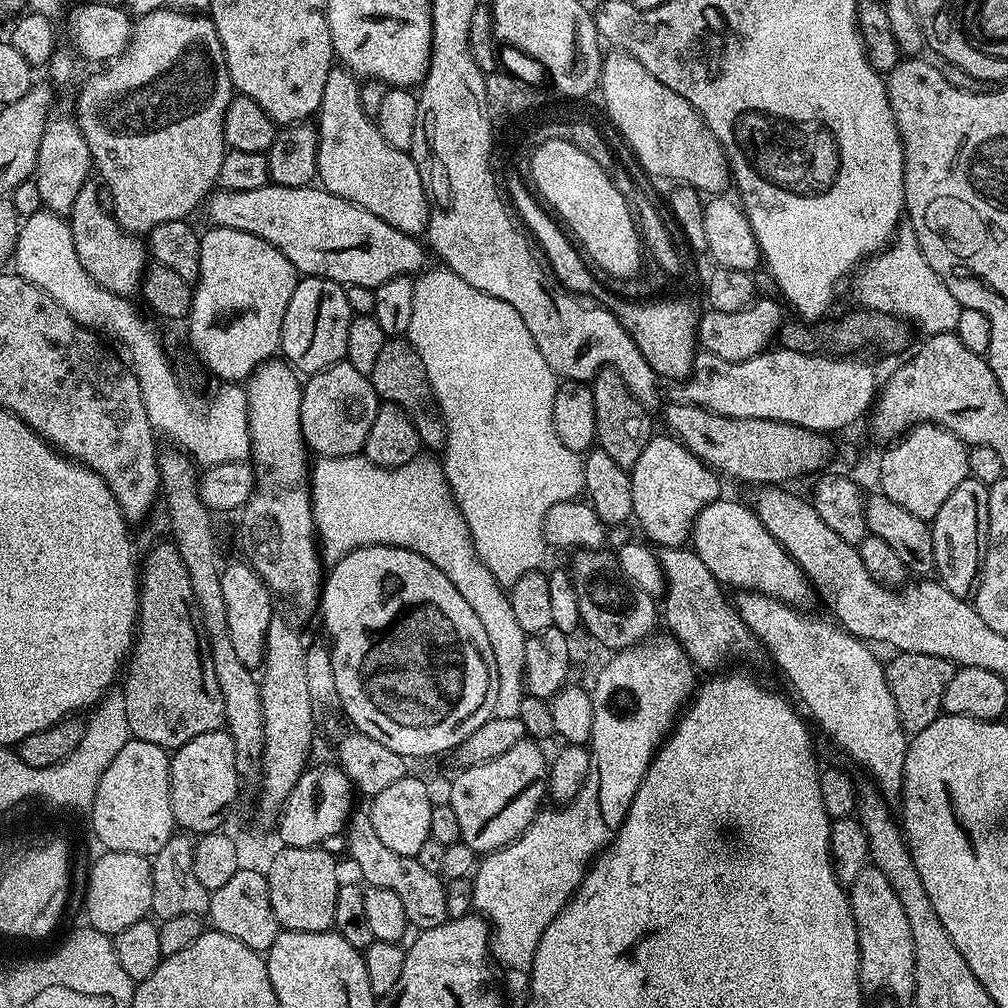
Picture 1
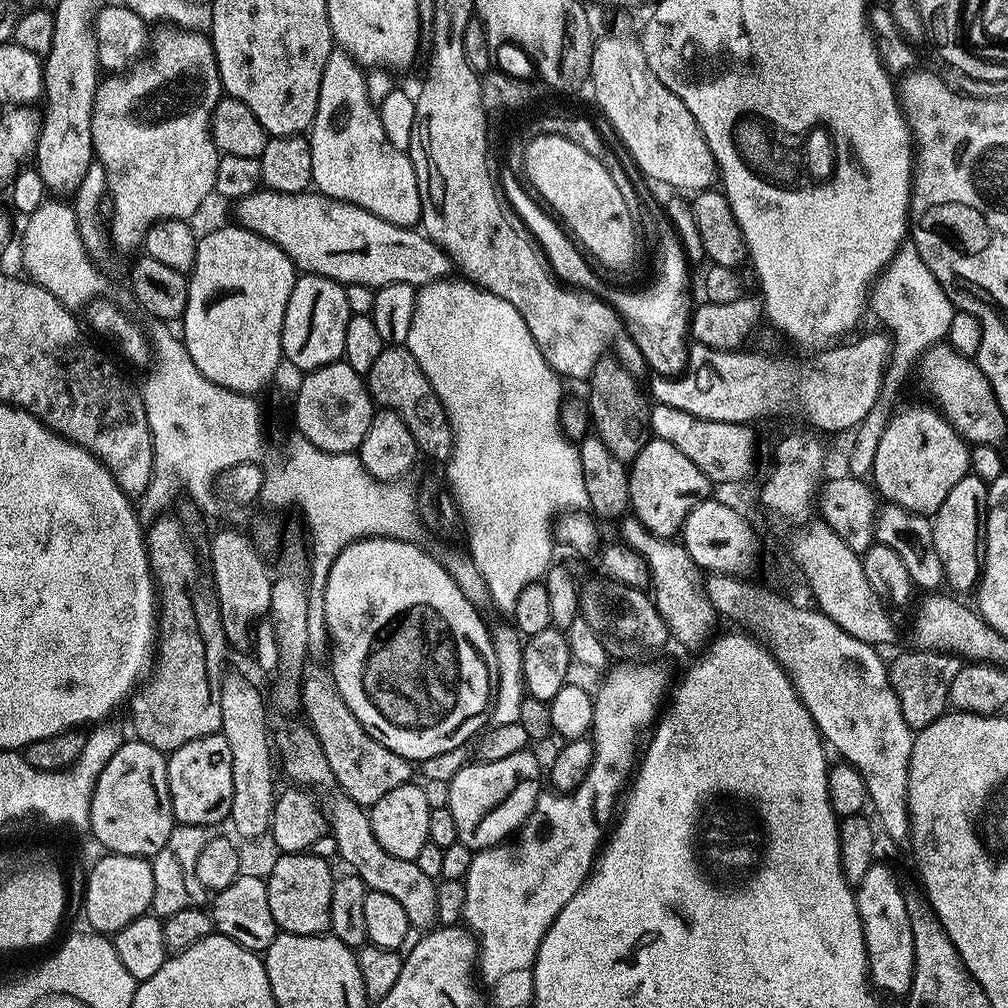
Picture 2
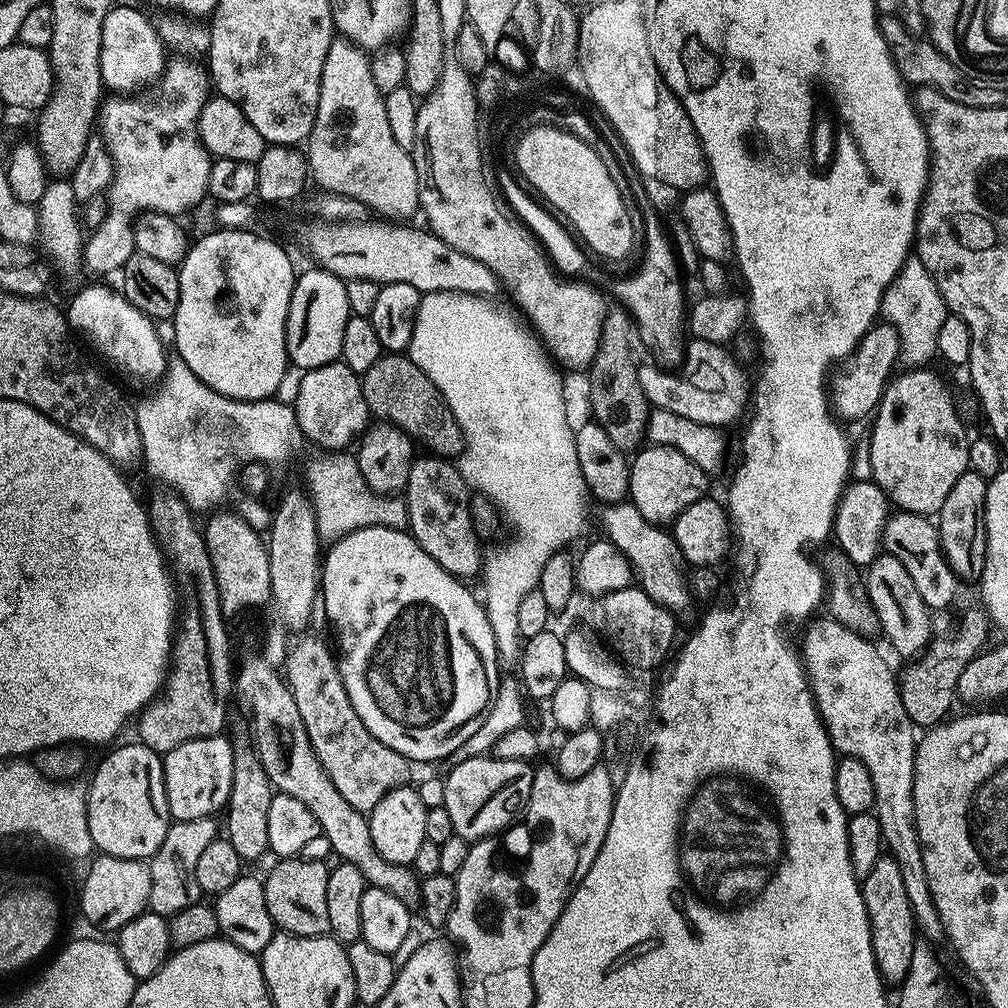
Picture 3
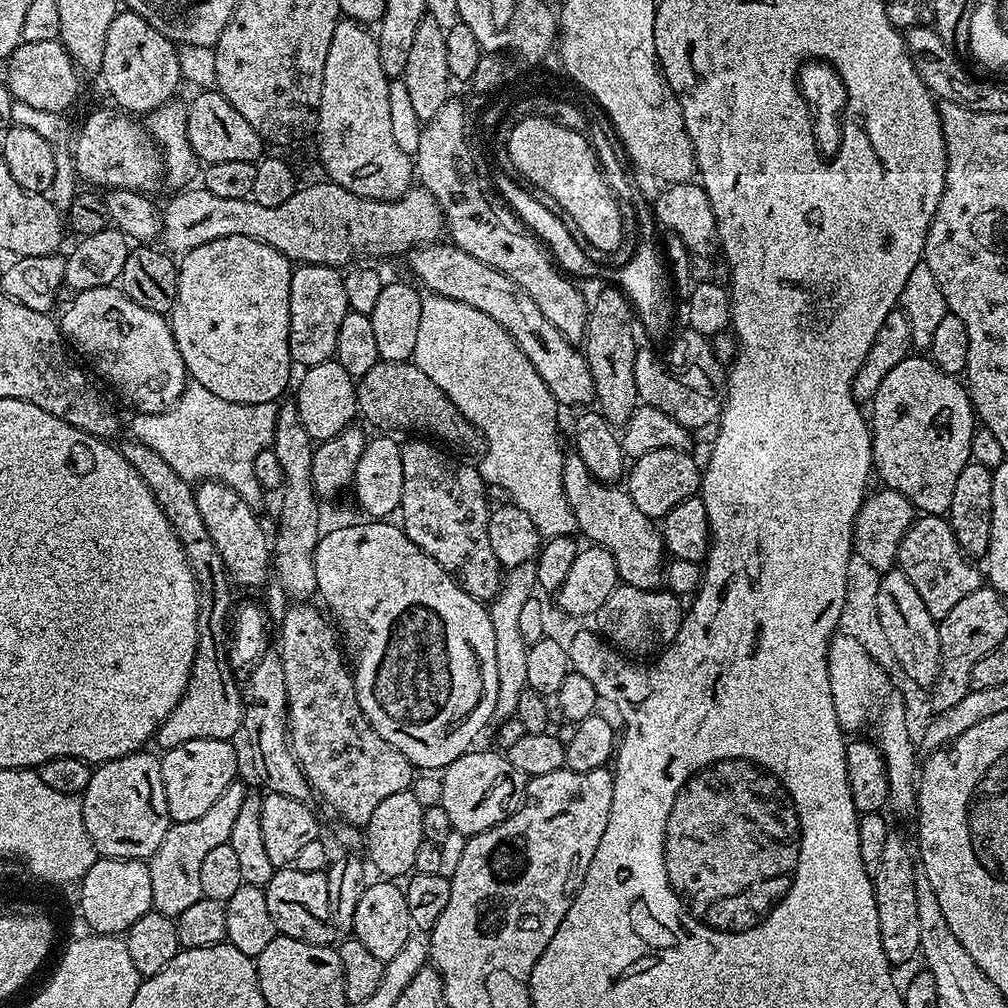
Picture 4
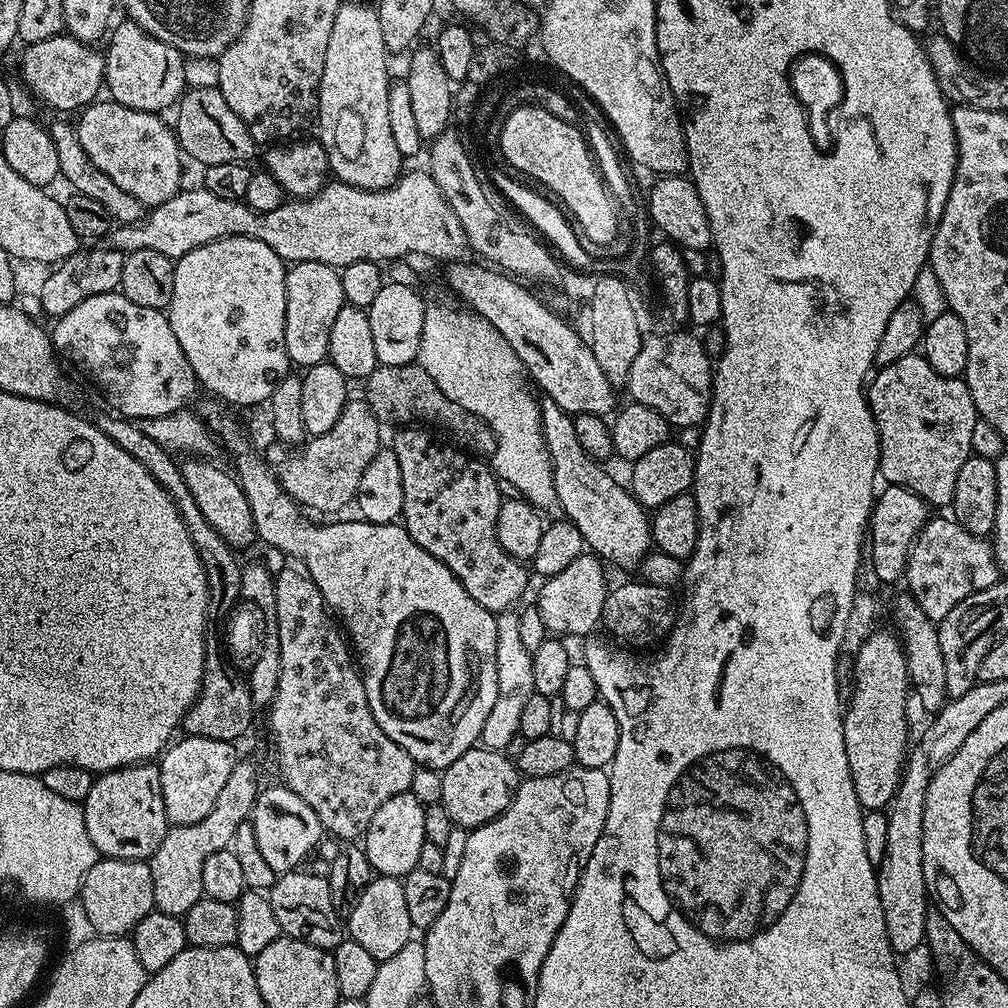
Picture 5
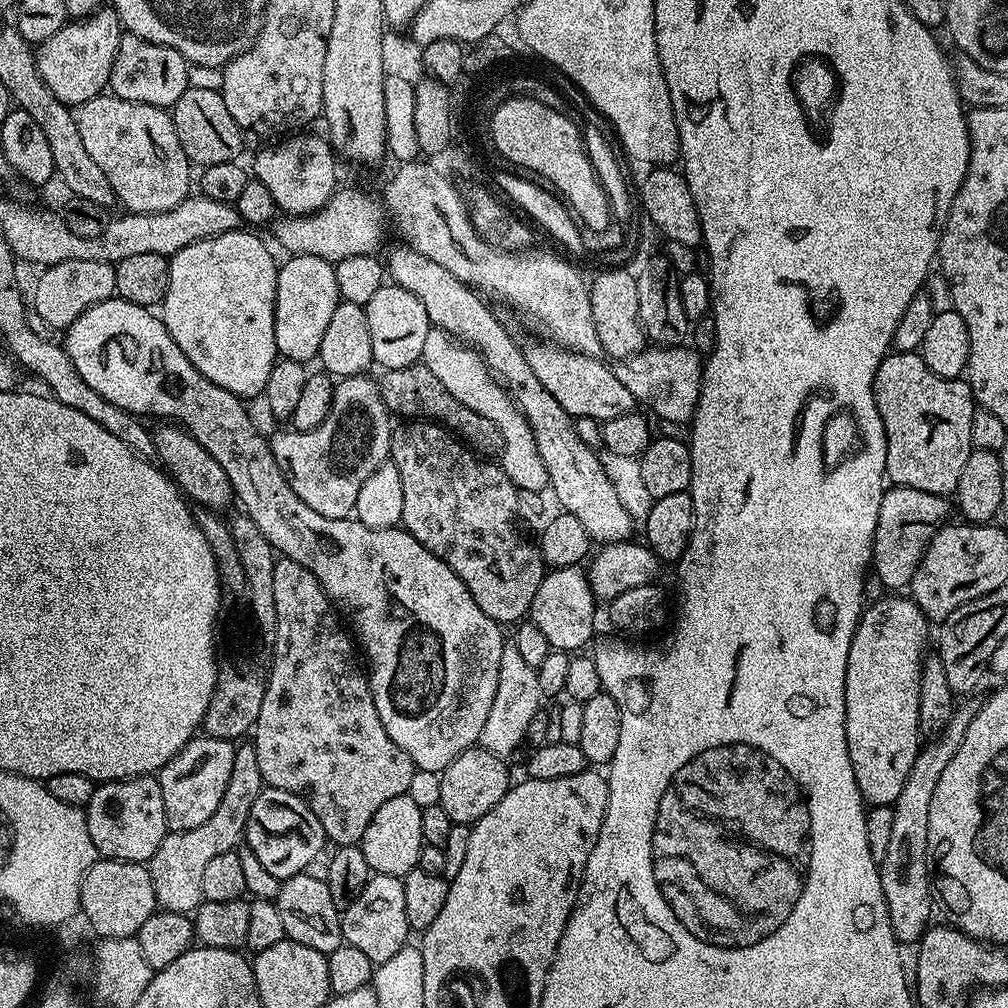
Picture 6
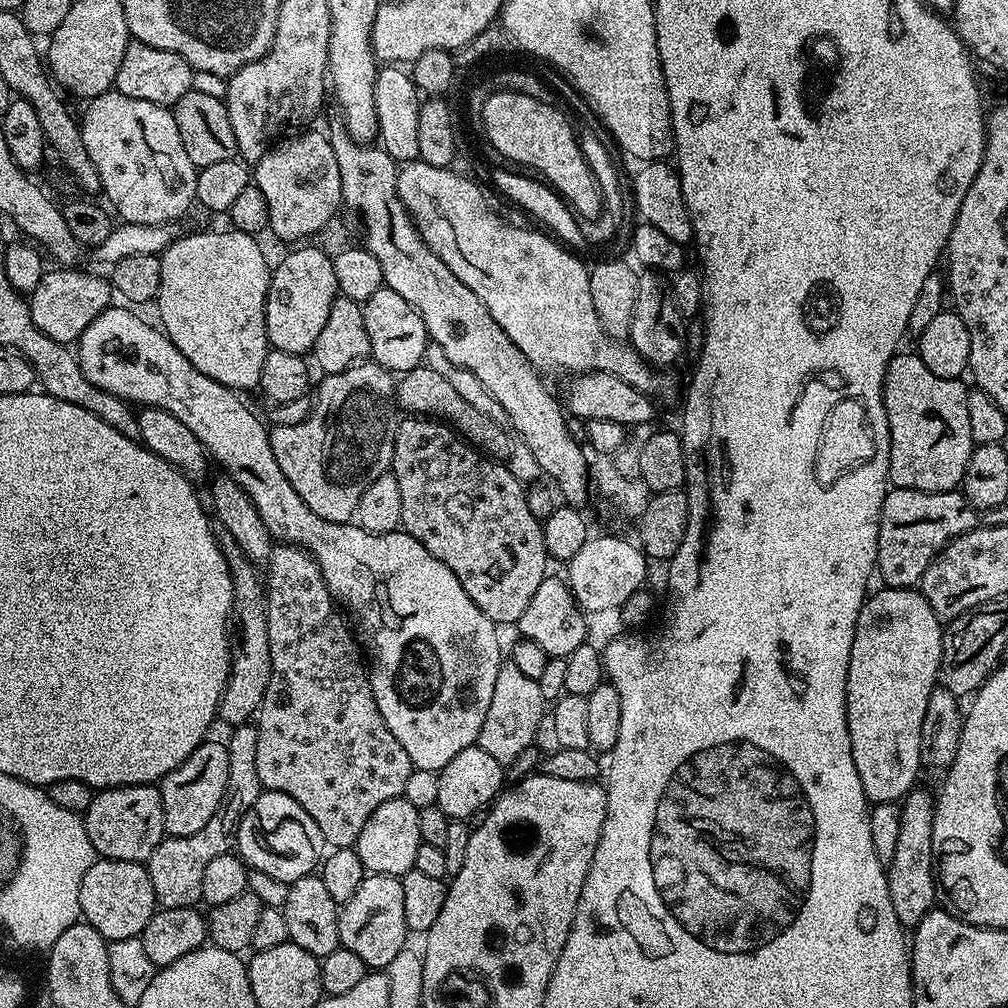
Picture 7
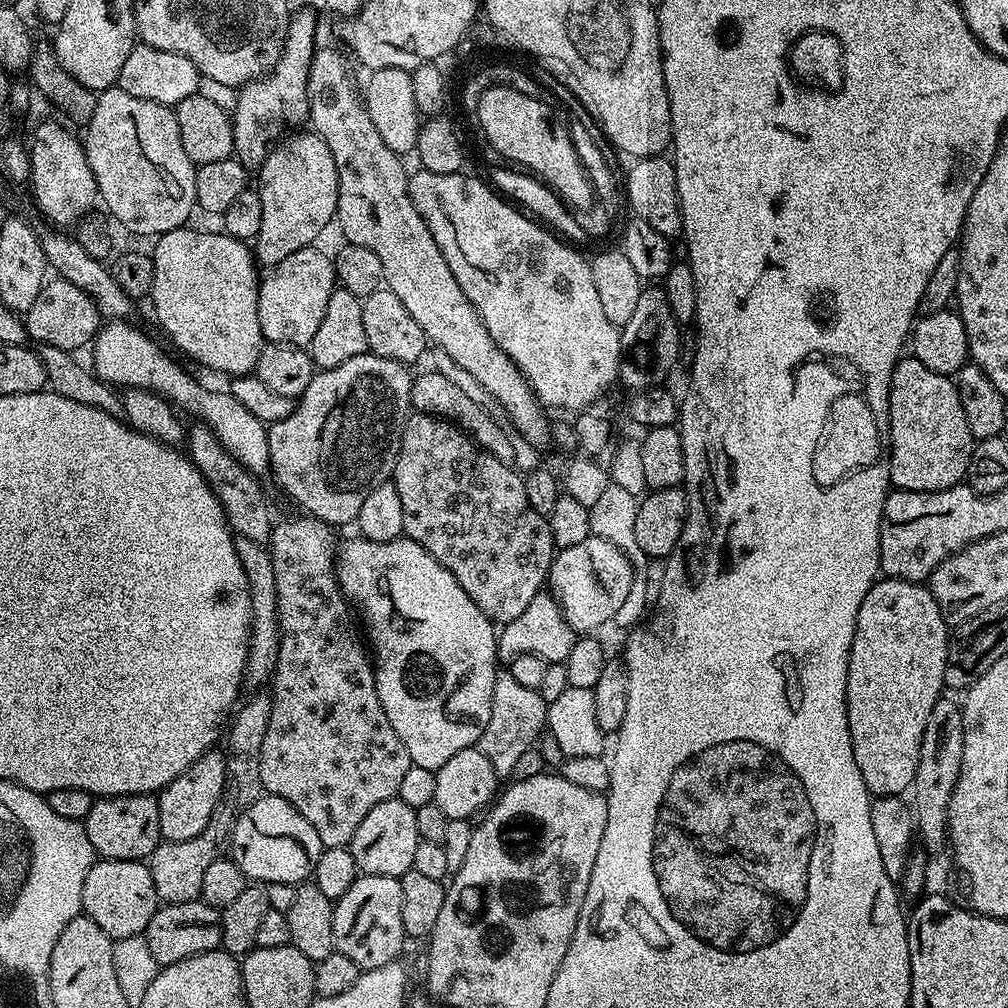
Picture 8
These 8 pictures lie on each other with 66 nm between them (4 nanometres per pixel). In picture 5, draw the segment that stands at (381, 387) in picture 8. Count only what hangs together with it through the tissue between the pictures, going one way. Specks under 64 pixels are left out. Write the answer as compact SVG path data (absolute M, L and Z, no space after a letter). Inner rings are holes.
M349 399L348 404L338 414L338 420L334 422L334 426L330 426L330 430L326 430L326 434L311 437L295 450L276 446L271 459L279 475L280 485L292 495L297 505L305 509L336 512L347 504L349 507L355 501L363 471L374 458L374 454L381 450L380 428L382 429L382 422L372 413L367 400Z

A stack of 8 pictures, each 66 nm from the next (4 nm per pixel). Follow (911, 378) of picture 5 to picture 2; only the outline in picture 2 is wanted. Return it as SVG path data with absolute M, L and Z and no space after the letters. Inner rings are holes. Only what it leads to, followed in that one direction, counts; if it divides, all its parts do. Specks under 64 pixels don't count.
M908 404L905 408L899 408L893 411L888 425L882 431L882 438L878 441L878 450L874 455L870 480L875 491L887 503L897 504L899 508L905 508L907 512L931 517L940 509L942 502L946 502L946 494L950 494L950 490L954 490L954 486L958 486L958 482L962 482L962 478L969 475L970 448L944 412L935 407L927 408L924 404Z

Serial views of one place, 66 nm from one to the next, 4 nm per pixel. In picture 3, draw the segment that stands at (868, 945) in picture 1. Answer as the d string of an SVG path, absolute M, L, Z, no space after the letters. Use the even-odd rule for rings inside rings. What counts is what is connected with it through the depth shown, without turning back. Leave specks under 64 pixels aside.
M890 854L881 855L880 860L874 862L874 870L870 870L870 874L862 881L862 887L870 918L876 965L885 981L899 982L910 970L910 958L914 958L914 946L918 942L917 913L912 912L914 896L906 892L906 885L902 882L902 870Z

